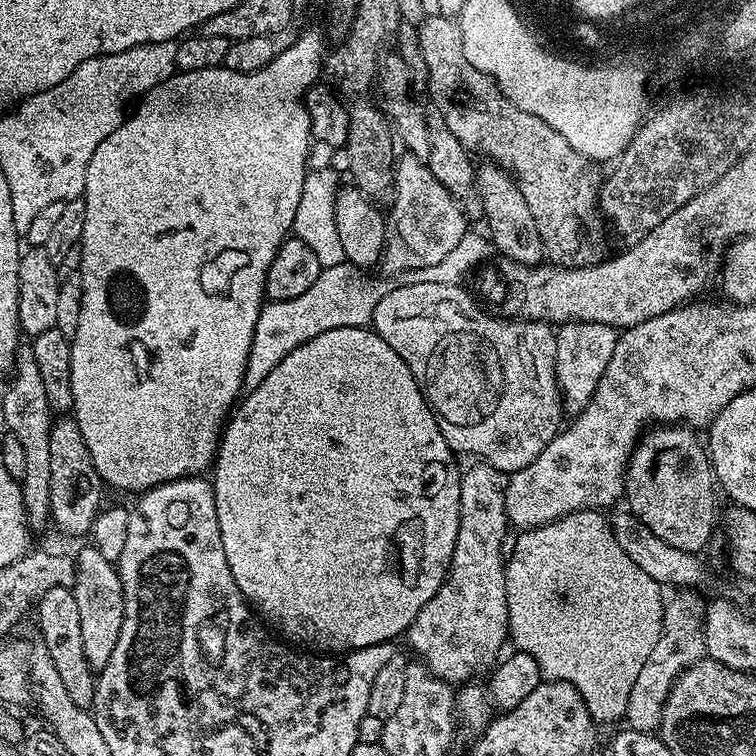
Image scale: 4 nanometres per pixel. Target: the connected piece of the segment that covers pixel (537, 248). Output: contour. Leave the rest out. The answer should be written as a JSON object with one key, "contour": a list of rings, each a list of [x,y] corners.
{"contour":[[[484,162],[476,169],[476,186],[480,193],[480,211],[483,219],[488,219],[487,235],[493,249],[501,252],[505,261],[535,266],[545,259],[544,243],[538,234],[538,226],[530,215],[530,206],[522,198],[522,190],[512,181],[512,177],[503,168],[491,162]]]}

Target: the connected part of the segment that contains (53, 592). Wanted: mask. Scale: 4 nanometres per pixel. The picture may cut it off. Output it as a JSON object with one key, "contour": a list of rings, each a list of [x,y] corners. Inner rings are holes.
{"contour":[[[51,588],[42,594],[35,605],[34,614],[40,623],[39,639],[44,641],[46,650],[50,650],[50,659],[58,669],[58,675],[70,699],[77,706],[91,709],[96,689],[96,676],[93,668],[86,662],[86,650],[82,650],[82,617],[78,615],[78,601],[74,599],[71,588]]]}

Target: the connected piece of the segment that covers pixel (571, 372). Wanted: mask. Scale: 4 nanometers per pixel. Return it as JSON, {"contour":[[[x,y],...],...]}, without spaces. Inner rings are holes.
{"contour":[[[576,320],[561,323],[556,333],[556,380],[560,383],[562,408],[565,413],[580,413],[594,394],[602,374],[610,366],[610,354],[614,354],[617,329],[596,321]]]}

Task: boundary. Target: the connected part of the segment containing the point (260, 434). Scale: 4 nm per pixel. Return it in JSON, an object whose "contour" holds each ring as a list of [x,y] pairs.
{"contour":[[[371,327],[326,330],[322,334],[318,334],[318,338],[310,338],[308,344],[298,346],[298,350],[290,350],[290,354],[286,354],[286,358],[282,358],[282,362],[278,362],[278,366],[274,370],[270,370],[270,374],[266,374],[262,386],[258,386],[254,391],[247,393],[235,405],[234,411],[229,415],[222,429],[220,442],[216,449],[214,467],[210,472],[214,502],[218,510],[218,530],[222,530],[222,550],[226,550],[226,562],[230,562],[230,574],[234,574],[234,582],[238,582],[238,590],[244,595],[245,600],[250,602],[251,607],[285,641],[296,646],[303,646],[308,650],[315,650],[320,654],[353,652],[366,646],[395,641],[397,639],[395,636],[403,637],[409,626],[414,622],[414,618],[418,618],[418,610],[422,610],[422,606],[426,606],[426,602],[430,602],[430,598],[434,598],[434,594],[442,586],[452,561],[454,542],[458,538],[458,522],[460,521],[460,477],[462,475],[461,469],[459,467],[456,469],[455,459],[457,460],[457,457],[446,442],[446,438],[436,421],[436,415],[432,413],[432,407],[426,402],[414,374],[410,374],[410,366],[406,366],[406,362],[402,362],[402,358],[398,358],[398,354],[394,354],[394,350],[390,350],[390,346],[386,346],[386,342],[382,342],[382,338],[375,335]]]}

